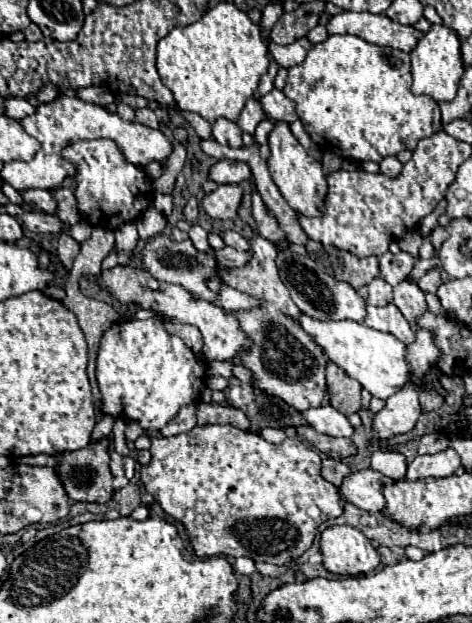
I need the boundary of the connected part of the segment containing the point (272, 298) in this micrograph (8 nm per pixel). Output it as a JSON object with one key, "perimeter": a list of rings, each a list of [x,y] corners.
{"perimeter":[[[256,236],[250,242],[250,250],[252,250],[250,266],[222,272],[226,284],[234,286],[236,290],[258,296],[266,302],[258,310],[236,314],[238,322],[242,322],[242,330],[246,330],[250,338],[254,338],[254,350],[250,350],[250,354],[242,354],[240,360],[246,368],[254,372],[256,376],[254,388],[262,390],[264,394],[282,398],[286,404],[294,406],[300,412],[308,408],[318,408],[322,406],[324,390],[326,390],[326,382],[324,382],[324,370],[328,364],[326,356],[322,354],[322,350],[318,350],[318,346],[314,346],[314,342],[310,342],[310,336],[290,320],[292,316],[298,316],[300,310],[292,302],[286,286],[278,276],[278,268],[274,262],[278,252],[276,246],[270,240]]]}

